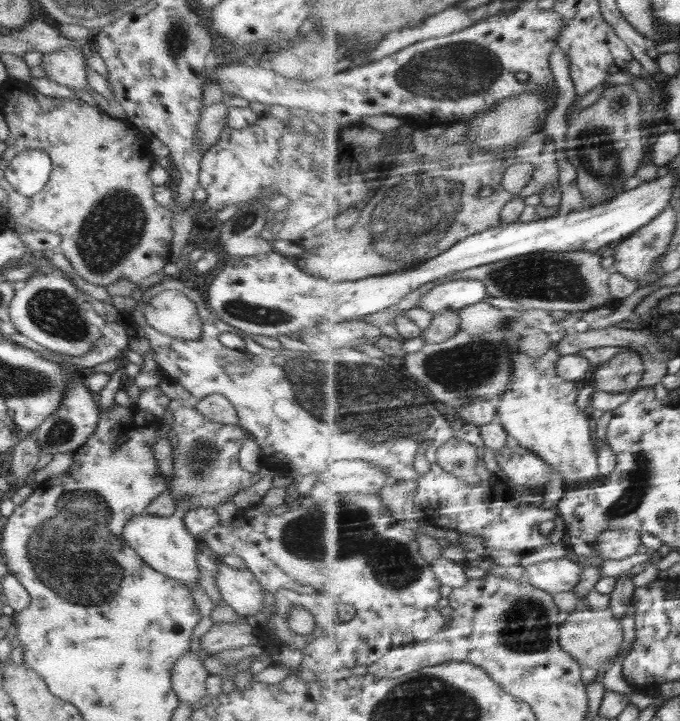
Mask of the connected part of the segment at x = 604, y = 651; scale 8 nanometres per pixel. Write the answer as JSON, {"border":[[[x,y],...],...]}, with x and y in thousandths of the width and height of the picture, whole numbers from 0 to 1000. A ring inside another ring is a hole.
{"border":[[[856,842],[834,850],[825,868],[825,895],[828,902],[841,906],[859,925],[876,929],[888,926],[891,921],[912,906],[918,893],[918,871],[900,845],[868,845]]]}

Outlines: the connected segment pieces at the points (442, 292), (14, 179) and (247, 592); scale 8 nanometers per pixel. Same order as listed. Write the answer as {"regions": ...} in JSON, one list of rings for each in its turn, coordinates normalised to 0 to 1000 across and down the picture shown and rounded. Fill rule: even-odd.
{"regions":[[[[657,387],[647,395],[626,404],[615,426],[624,426],[638,434],[674,431],[688,423],[709,419],[719,411],[715,390],[706,387]]],[[[38,208],[24,214],[10,227],[10,251],[35,272],[56,269],[76,239],[75,221],[65,208]]],[[[321,779],[316,806],[326,832],[353,856],[376,854],[388,843],[388,820],[371,793]]]]}

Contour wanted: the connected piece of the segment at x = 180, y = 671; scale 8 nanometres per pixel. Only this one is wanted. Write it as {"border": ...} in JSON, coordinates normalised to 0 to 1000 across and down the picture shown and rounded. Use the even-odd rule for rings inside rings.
{"border":[[[282,902],[271,903],[253,925],[251,950],[263,972],[294,976],[306,969],[303,964],[303,929],[293,908]]]}

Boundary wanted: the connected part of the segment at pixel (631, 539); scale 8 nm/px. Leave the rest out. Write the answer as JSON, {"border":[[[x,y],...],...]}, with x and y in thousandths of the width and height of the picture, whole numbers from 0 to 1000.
{"border":[[[941,734],[894,735],[871,756],[888,775],[915,777],[940,767],[944,741]]]}

